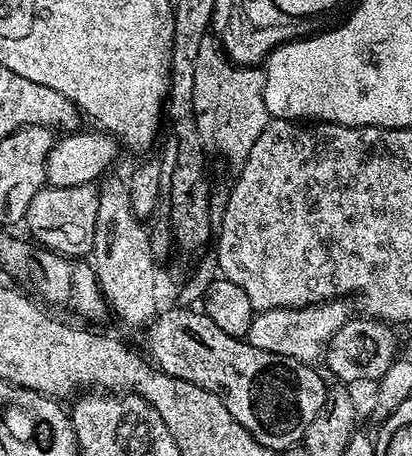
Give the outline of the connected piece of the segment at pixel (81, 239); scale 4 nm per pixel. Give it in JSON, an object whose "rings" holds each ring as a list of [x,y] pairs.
{"rings":[[[93,184],[83,186],[59,186],[58,188],[43,187],[37,191],[35,198],[31,198],[31,206],[27,206],[24,227],[29,227],[44,247],[50,252],[68,254],[73,258],[85,258],[92,253],[95,238],[95,218],[99,214],[98,189]]]}

